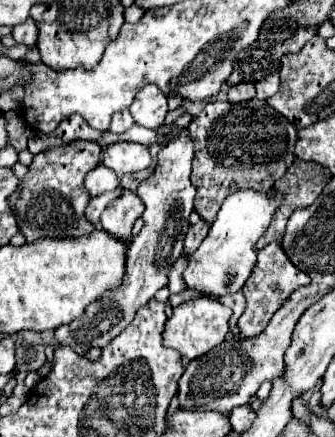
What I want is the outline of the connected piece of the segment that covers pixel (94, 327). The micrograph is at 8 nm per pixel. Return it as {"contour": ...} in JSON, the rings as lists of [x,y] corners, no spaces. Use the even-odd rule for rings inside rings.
{"contour":[[[187,130],[171,138],[167,144],[161,144],[159,162],[153,174],[147,180],[143,180],[137,188],[137,196],[145,204],[145,212],[143,212],[145,226],[135,236],[133,244],[127,250],[125,276],[121,286],[107,290],[97,302],[89,304],[85,308],[83,318],[77,318],[65,326],[59,326],[55,330],[57,344],[69,346],[81,356],[89,348],[95,348],[95,346],[103,348],[113,336],[117,336],[131,324],[139,306],[145,306],[155,296],[157,290],[167,286],[167,274],[173,262],[181,256],[183,238],[189,228],[187,218],[193,210],[195,188],[189,180],[191,160],[193,160],[193,140]]]}

